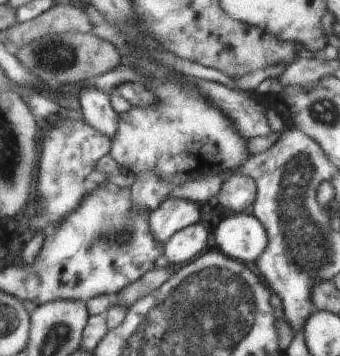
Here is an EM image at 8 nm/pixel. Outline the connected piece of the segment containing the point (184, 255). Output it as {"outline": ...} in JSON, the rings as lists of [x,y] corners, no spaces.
{"outline":[[[194,224],[174,234],[165,243],[165,256],[170,264],[187,264],[209,250],[209,232],[203,224]]]}

